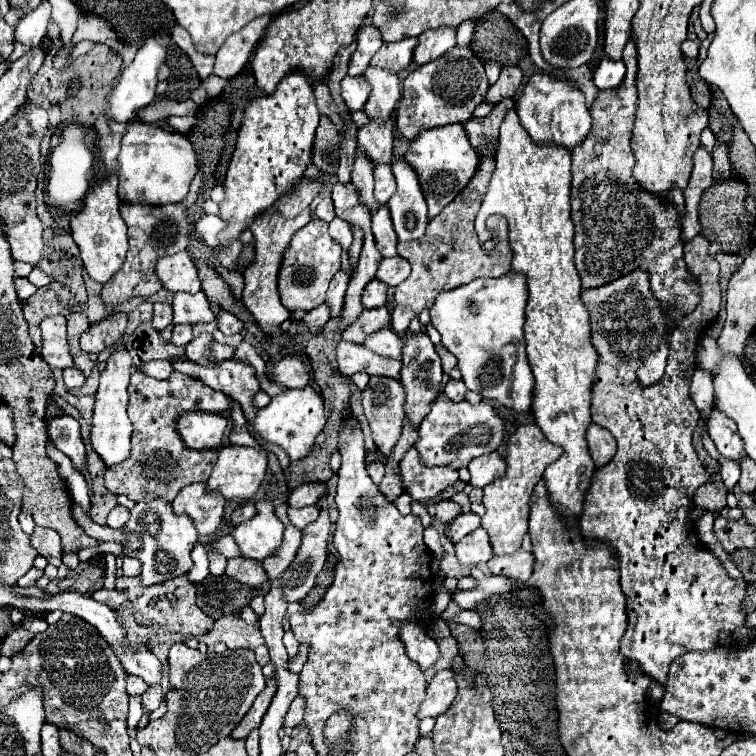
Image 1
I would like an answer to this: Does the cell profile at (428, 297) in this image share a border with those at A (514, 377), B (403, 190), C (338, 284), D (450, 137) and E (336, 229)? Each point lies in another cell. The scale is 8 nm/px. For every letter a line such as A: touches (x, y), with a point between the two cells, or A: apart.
A: touches (467, 283)
B: touches (416, 238)
C: apart
D: touches (461, 189)
E: apart

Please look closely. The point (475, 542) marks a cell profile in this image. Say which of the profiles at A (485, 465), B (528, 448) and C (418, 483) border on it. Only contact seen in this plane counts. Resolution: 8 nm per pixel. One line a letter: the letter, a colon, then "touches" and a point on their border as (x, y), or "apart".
A: apart
B: touches (488, 539)
C: apart

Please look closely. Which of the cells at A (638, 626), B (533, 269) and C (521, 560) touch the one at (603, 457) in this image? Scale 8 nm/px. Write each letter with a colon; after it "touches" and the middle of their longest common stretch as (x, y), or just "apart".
A: touches (612, 437)
B: touches (587, 445)
C: apart

